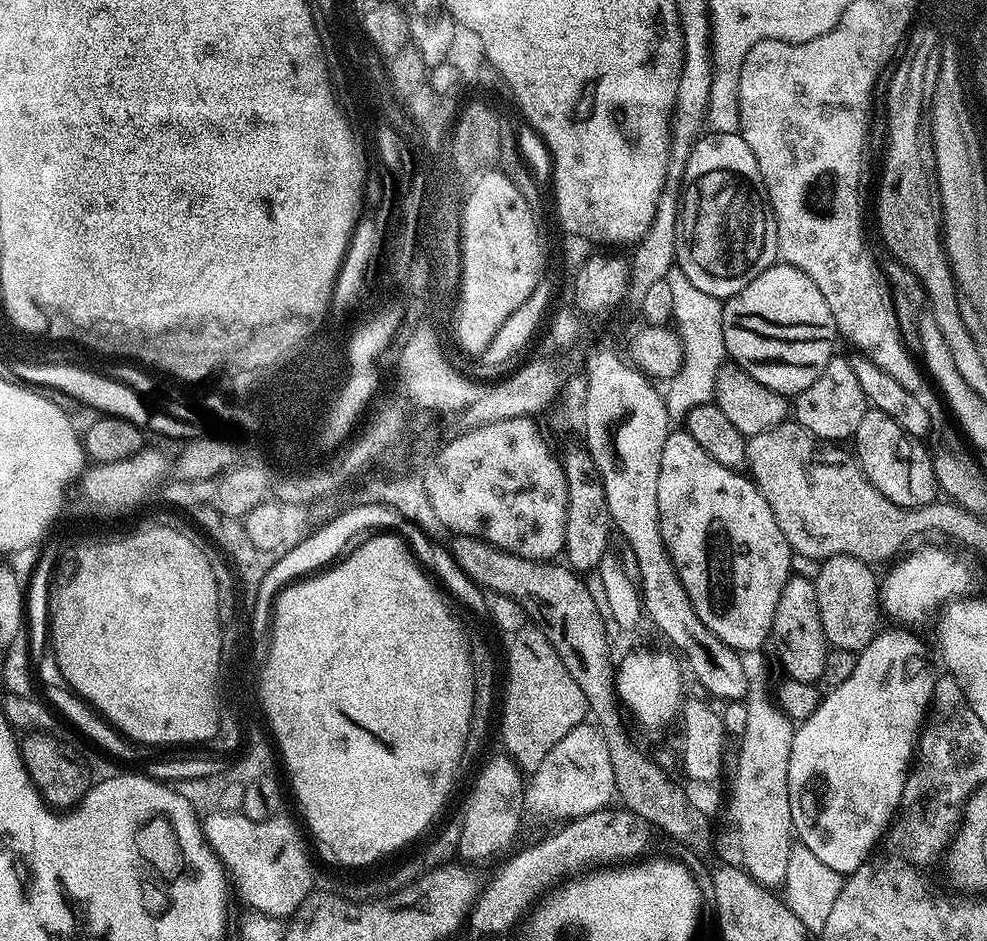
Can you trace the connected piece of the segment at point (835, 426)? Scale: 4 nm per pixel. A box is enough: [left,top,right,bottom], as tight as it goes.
[794,354,869,442]

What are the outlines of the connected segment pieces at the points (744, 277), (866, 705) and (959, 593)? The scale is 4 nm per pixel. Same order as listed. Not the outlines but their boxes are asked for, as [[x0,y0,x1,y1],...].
[[675,131,777,302],[788,626,936,876],[880,548,968,626]]

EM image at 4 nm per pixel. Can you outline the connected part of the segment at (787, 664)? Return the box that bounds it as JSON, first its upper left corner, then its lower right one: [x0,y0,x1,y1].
[770,574,830,684]

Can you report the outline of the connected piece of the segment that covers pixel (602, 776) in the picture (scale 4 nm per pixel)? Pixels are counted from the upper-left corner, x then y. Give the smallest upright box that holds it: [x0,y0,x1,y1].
[524,722,616,822]

